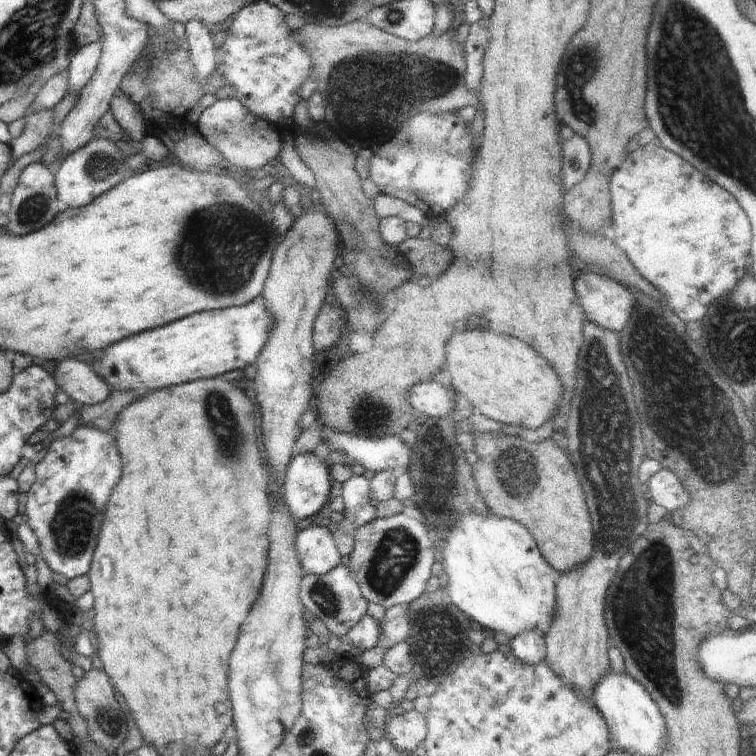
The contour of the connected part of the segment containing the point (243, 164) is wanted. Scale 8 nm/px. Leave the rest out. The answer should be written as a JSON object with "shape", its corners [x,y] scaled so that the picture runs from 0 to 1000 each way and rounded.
{"shape":[[[311,131],[288,132],[262,153],[258,172],[269,185],[280,193],[294,208],[296,218],[320,229],[347,224],[372,200],[372,185],[361,167],[335,153]]]}

